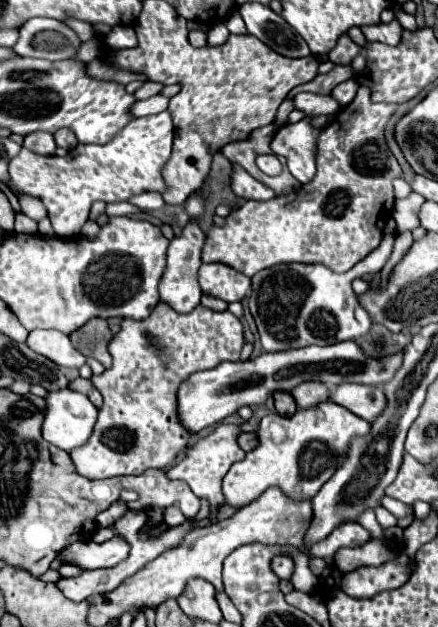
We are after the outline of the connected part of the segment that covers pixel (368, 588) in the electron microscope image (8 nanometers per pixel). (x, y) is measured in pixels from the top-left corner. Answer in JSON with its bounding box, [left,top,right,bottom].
[341,554,410,598]

